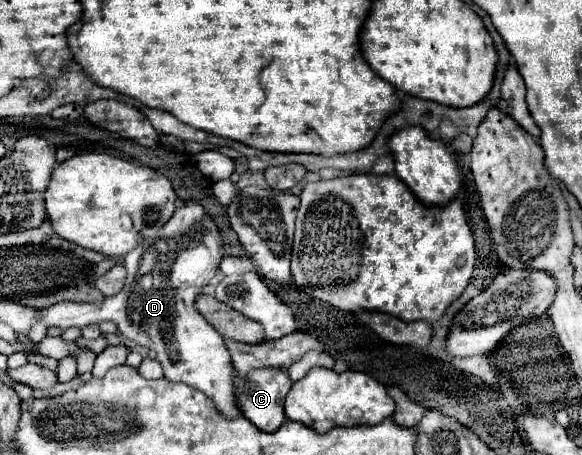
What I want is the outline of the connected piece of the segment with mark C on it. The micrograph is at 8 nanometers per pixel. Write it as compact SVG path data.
M252 369L244 377L234 375L232 379L236 389L236 405L246 419L250 419L258 429L274 433L286 419L284 415L284 397L292 387L286 369Z

